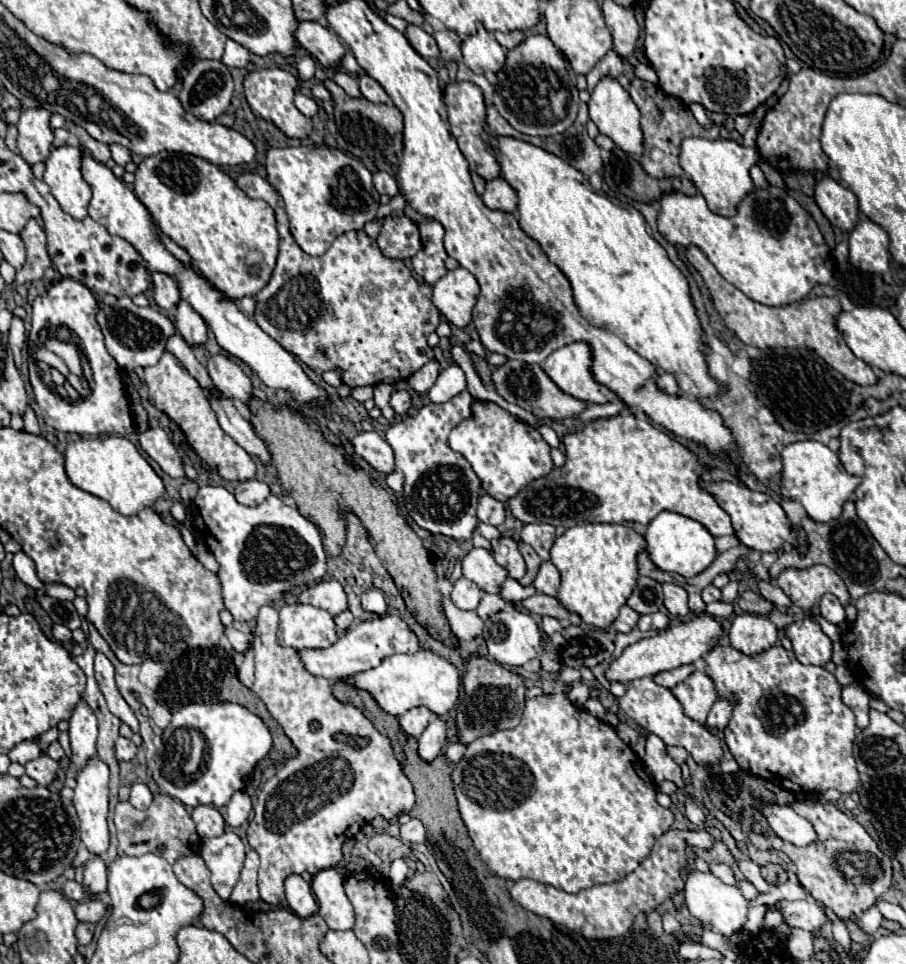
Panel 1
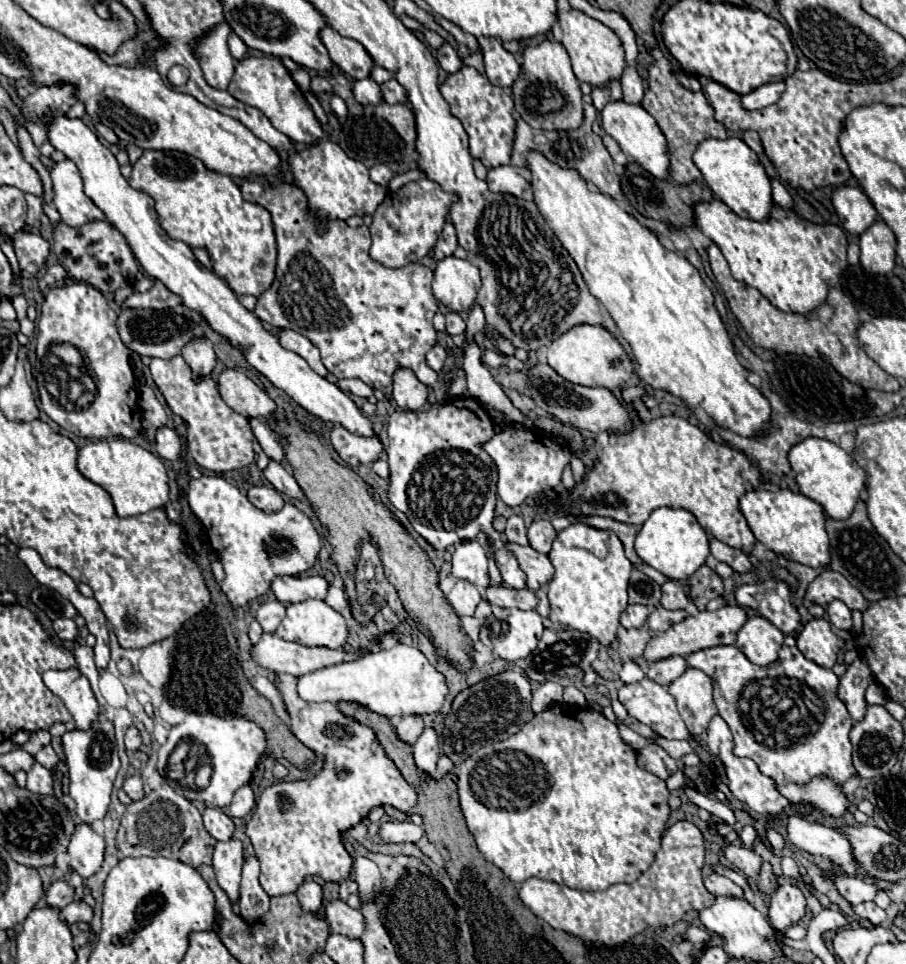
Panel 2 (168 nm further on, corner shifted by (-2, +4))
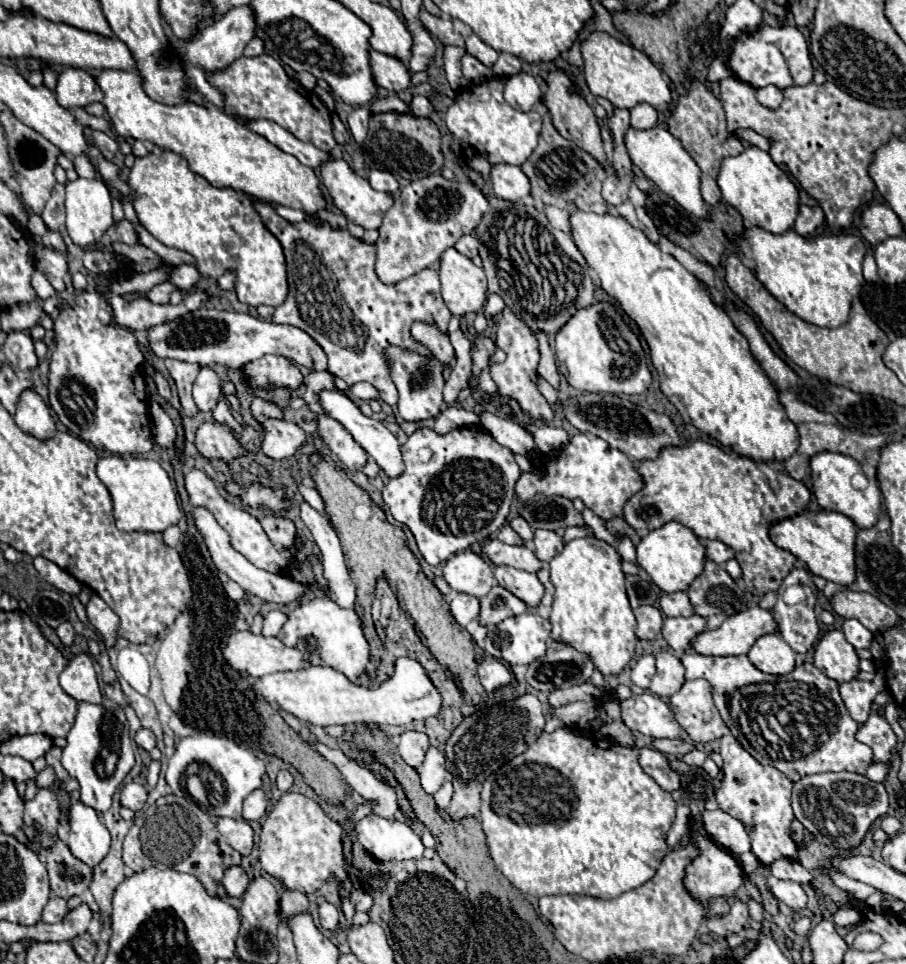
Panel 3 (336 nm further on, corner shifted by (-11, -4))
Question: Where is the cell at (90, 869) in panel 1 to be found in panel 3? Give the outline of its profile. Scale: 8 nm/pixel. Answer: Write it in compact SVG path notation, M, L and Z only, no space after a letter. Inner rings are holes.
M82 802L70 804L70 836L68 848L76 858L88 866L96 866L110 850L108 828L100 822L100 816L94 808L88 808Z

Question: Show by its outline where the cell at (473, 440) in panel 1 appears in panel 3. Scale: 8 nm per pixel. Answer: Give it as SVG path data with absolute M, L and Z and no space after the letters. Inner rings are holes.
M590 434L574 436L570 444L556 456L556 460L544 462L536 468L542 468L538 476L524 472L516 484L516 496L520 498L520 502L532 500L536 492L542 492L546 496L562 496L568 500L580 498L586 504L586 508L590 508L604 522L624 516L622 508L628 502L628 498L640 492L640 488L644 488L644 480L636 470L636 464L620 450L608 446L598 436Z

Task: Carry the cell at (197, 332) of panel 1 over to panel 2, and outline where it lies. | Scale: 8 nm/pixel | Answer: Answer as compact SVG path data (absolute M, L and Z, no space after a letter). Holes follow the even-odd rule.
M195 336L195 340L189 340L183 346L181 356L185 358L185 362L191 366L191 370L197 376L211 374L217 364L217 358L213 352L213 342L207 336Z

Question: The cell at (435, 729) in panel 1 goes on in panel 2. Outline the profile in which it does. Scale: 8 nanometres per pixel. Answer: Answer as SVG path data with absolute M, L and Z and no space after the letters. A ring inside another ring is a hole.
M435 728L423 730L423 734L419 736L419 740L413 746L413 756L415 756L415 764L419 770L423 770L431 776L435 774L437 760L439 760L439 736L437 736Z

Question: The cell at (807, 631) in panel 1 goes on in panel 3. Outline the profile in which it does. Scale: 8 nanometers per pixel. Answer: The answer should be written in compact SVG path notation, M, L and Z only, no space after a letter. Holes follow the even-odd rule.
M840 630L826 632L814 650L814 666L838 684L854 680L860 672L858 664L860 658L854 646L846 642Z

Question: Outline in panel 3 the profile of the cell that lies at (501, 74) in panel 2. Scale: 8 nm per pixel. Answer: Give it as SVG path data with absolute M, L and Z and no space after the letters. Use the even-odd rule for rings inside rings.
M520 72L520 74L506 78L504 98L512 108L516 108L520 112L528 112L528 110L532 110L534 104L542 102L542 92L530 74Z

